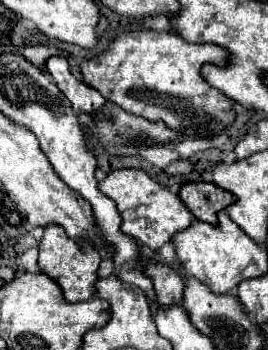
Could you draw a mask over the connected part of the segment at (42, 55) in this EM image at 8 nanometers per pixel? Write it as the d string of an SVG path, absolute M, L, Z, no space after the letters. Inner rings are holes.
M32 46L32 48L24 48L22 54L38 68L44 68L44 62L54 56L54 54L60 54L60 56L68 56L68 52L62 52L58 48L48 48L48 46Z

